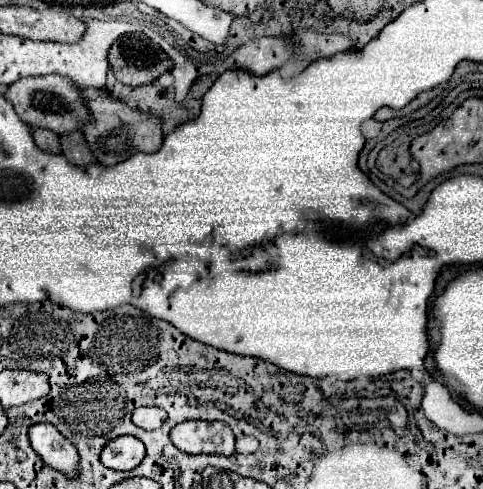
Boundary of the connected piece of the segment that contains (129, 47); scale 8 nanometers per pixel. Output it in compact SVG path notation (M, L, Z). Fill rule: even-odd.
M123 35L109 49L109 65L125 85L147 85L173 67L167 53L151 39Z

